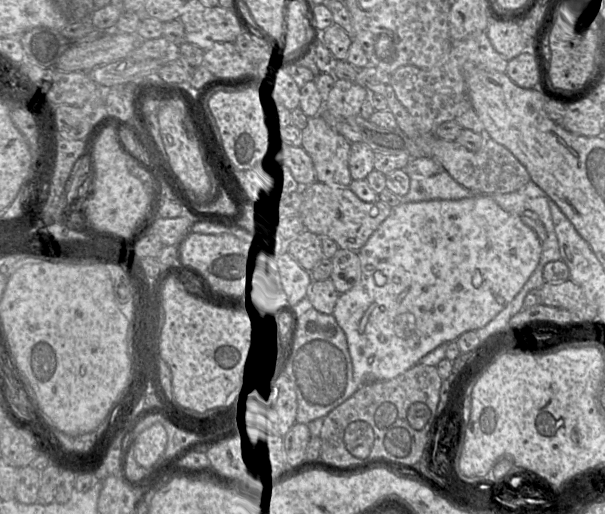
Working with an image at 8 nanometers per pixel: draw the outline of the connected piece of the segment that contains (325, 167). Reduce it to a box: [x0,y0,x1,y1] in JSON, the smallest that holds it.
[301,116,352,187]

